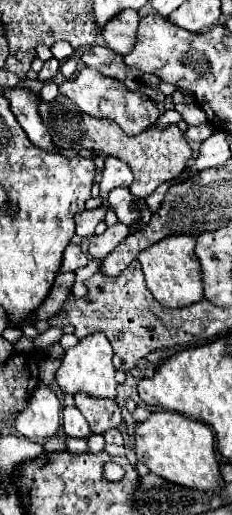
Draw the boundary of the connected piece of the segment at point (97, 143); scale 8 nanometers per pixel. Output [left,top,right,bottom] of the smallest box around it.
[39,95,193,199]

